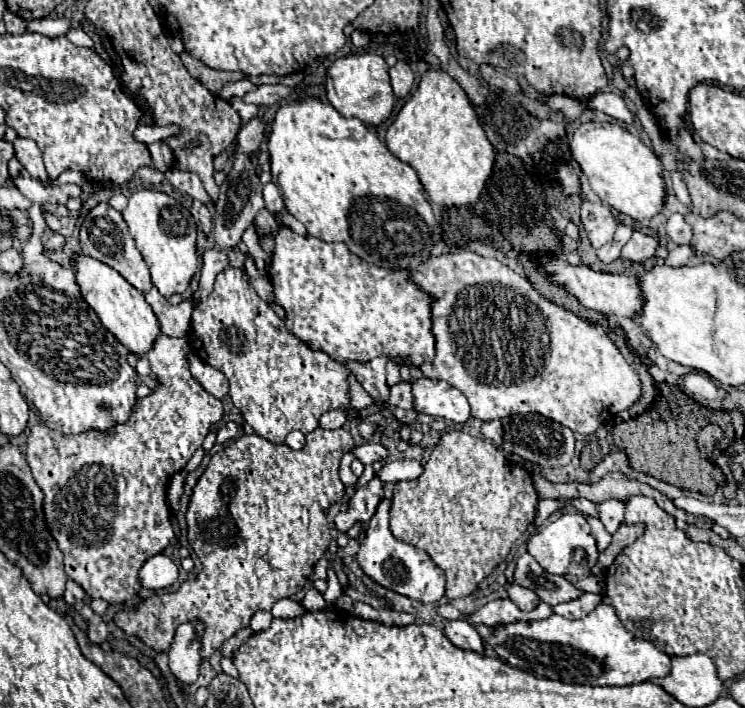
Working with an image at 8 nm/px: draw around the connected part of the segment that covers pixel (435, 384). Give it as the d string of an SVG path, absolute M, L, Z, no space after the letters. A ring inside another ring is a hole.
M431 378L415 380L413 396L417 412L437 418L449 418L455 424L465 424L471 418L467 398L447 382Z

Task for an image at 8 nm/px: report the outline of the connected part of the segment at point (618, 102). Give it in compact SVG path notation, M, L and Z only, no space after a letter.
M599 92L593 96L593 100L587 102L589 108L595 108L599 112L605 112L609 114L611 118L615 120L621 120L621 122L631 122L633 120L633 112L625 106L623 102L623 96L617 96L617 94L609 94L609 92Z

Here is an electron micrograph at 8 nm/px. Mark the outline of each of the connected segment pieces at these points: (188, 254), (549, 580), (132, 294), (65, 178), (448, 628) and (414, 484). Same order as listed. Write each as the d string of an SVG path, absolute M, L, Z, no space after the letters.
M137 190L129 198L129 206L123 210L123 218L133 234L137 248L151 270L153 284L163 296L183 294L189 288L193 274L197 272L197 224L191 212L165 192Z
M523 554L515 566L515 584L533 590L545 604L557 606L579 598L583 592L577 590L567 578L545 572L531 554Z
M79 256L75 258L75 270L77 270L77 284L81 288L81 294L85 302L97 312L101 324L133 354L145 354L153 348L155 340L161 336L159 320L151 306L147 304L143 292L133 288L117 270L109 268L107 264L89 258Z
M66 170L57 179L52 180L52 186L60 186L67 183L82 186L85 180L86 178L80 172L74 170Z
M453 620L453 622L447 622L445 628L443 628L445 636L459 648L463 650L473 650L473 652L479 652L483 654L483 640L479 636L479 632L475 630L475 626L471 626L469 622L465 620Z
M451 430L441 434L417 480L395 484L389 524L397 540L427 550L445 570L445 596L456 600L469 596L505 560L513 542L535 520L535 512L533 480L521 466L507 462L489 440Z

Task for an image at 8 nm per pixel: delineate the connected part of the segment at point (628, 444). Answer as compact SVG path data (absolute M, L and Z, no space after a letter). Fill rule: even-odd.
M657 384L657 390L659 390L657 398L651 402L651 406L643 414L627 422L627 430L613 430L613 440L615 440L613 446L623 448L627 452L631 468L651 474L683 490L713 496L726 476L720 468L715 466L715 460L707 460L699 452L697 432L703 428L703 408L699 406L699 414L697 414L697 402L681 394L679 390L677 394L673 394L669 384L661 384L661 386ZM665 394L673 396L673 402L677 402L677 410L671 412L669 402L663 398ZM681 412L687 412L687 414L681 414Z

